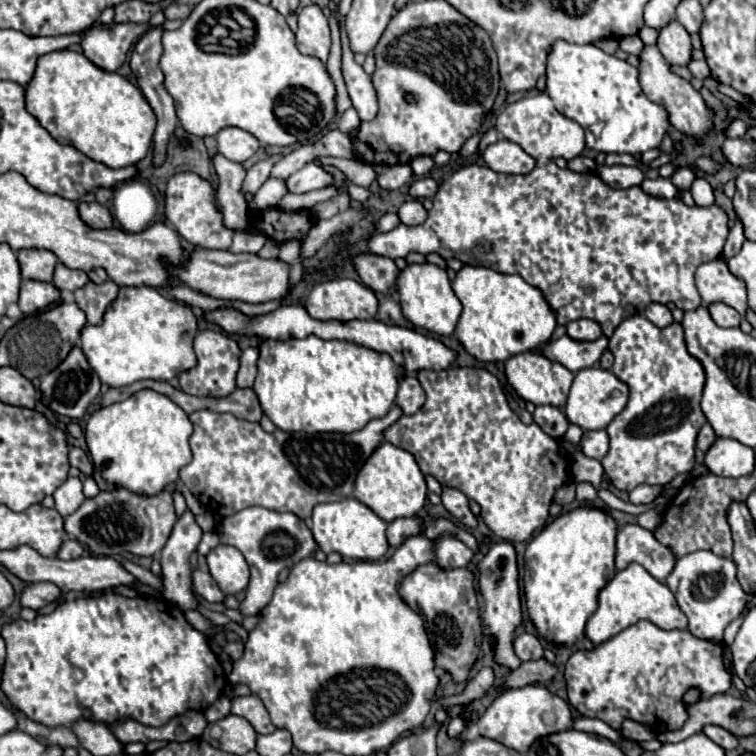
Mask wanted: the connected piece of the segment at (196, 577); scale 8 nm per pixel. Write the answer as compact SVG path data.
M192 569L192 587L200 597L204 597L210 603L222 603L224 601L224 593L218 589L212 575L204 569Z

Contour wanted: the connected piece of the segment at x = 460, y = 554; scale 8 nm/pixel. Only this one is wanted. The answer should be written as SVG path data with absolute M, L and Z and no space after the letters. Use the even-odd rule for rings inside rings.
M440 537L436 543L436 561L444 569L456 569L456 567L466 567L472 561L474 553L468 549L462 541L454 537Z

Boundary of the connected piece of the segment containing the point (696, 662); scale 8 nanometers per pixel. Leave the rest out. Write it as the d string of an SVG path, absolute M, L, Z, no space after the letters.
M640 621L628 627L606 643L594 647L592 651L576 651L566 663L564 677L568 687L568 699L578 713L586 717L596 717L618 731L624 719L632 719L650 727L654 733L680 729L680 725L684 725L688 715L682 695L688 687L698 687L702 691L702 697L712 697L716 693L726 693L732 685L730 673L724 667L722 645L716 645L712 641L700 641L698 637L692 637L692 633L688 633L686 629L662 631L650 621Z

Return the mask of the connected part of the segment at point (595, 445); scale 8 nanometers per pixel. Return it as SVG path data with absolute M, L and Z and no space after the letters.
M604 429L584 433L584 439L582 439L584 455L600 461L608 453L608 449L610 449L610 439L608 439L608 433Z

